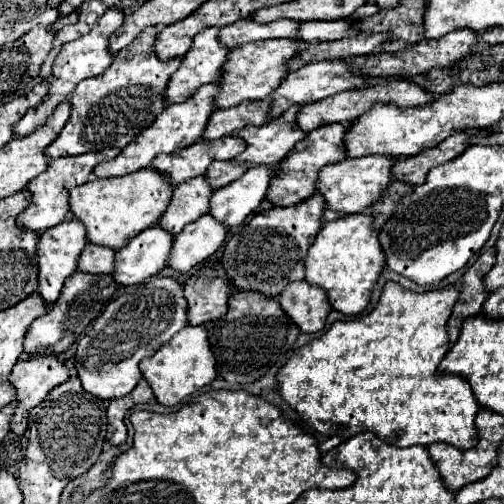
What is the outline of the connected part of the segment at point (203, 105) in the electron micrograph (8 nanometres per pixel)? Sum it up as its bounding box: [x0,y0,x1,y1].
[94,83,218,179]

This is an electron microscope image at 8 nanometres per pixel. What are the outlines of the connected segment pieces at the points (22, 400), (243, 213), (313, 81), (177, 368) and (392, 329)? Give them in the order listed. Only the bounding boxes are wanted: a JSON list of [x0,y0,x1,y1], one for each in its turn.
[[10,355,70,435],[208,167,270,227],[272,61,366,105],[140,325,216,407],[278,281,478,449]]

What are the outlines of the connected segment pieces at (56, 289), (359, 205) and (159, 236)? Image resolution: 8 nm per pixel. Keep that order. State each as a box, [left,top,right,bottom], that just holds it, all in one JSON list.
[[36,219,86,305],[316,155,394,213],[114,227,174,285]]

